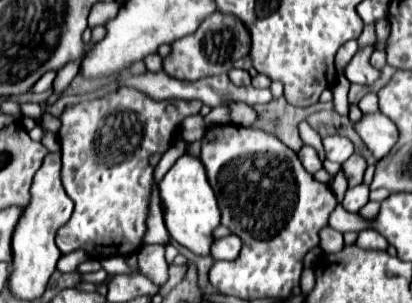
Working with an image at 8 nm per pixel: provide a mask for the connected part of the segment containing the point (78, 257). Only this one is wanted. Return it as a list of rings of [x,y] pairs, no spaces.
[[[74,251],[74,253],[62,255],[62,259],[58,261],[58,271],[66,271],[66,273],[76,271],[76,267],[86,259],[88,259],[88,255],[84,251]]]

